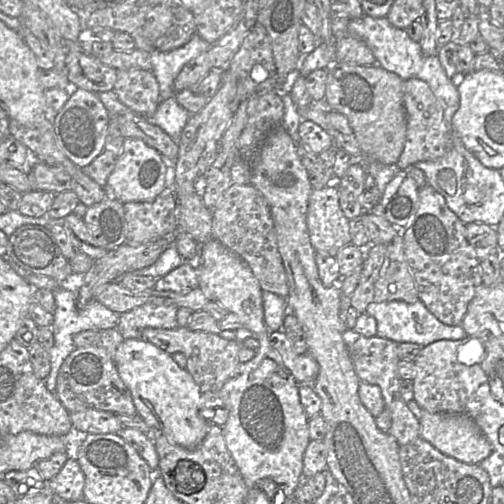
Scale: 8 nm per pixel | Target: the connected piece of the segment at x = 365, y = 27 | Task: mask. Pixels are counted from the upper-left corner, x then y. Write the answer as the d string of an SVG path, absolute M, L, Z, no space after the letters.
M364 14L359 18L351 19L348 24L348 32L367 44L375 56L377 64L385 70L397 74L403 81L417 78L426 82L440 101L443 107L444 121L452 130L452 118L459 109L460 97L457 86L446 75L437 55L425 56L421 51L420 44L413 41L406 30L394 27L387 16L374 18Z

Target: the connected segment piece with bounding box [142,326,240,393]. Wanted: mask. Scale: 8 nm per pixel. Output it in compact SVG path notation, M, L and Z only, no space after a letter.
M187 326L176 329L145 328L142 331L142 339L153 343L170 355L183 353L187 360L185 369L191 374L201 393L218 392L240 363L239 342L224 339L219 334L192 331Z

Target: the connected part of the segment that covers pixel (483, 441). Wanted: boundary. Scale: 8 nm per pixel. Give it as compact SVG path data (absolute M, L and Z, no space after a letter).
M422 410L420 437L444 455L467 464L479 464L487 458L493 448L475 421L465 414L429 413Z

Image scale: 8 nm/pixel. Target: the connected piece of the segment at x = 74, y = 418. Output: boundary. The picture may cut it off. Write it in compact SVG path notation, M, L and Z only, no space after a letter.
M92 408L70 413L70 419L73 427L83 433L118 433L123 427L116 414Z

